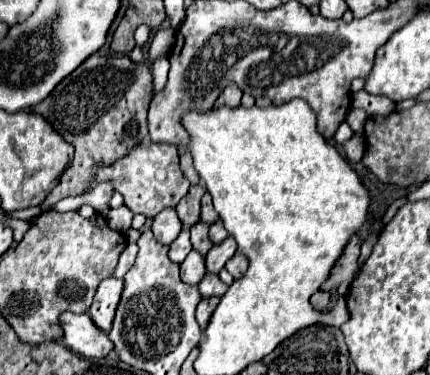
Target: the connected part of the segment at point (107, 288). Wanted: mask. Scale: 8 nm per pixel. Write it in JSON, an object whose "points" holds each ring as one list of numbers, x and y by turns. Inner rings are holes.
{"points":[[118,278,102,280,96,290,94,302,88,310,88,314,92,316,92,322,104,332,108,332,112,326,112,318,114,318,118,302,120,302,122,286,124,286,124,280,118,280]]}

